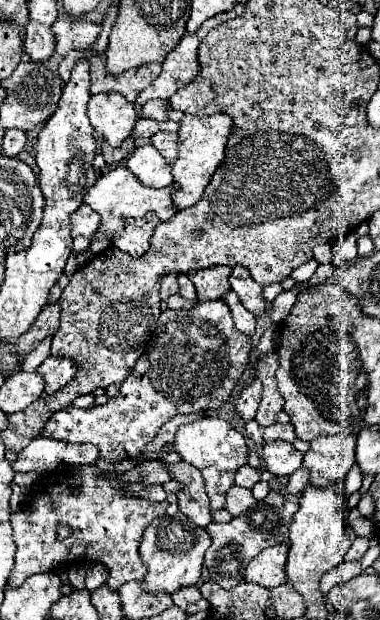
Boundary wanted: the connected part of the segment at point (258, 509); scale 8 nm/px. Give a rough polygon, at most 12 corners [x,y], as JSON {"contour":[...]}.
{"contour":[[270,492],[206,526],[204,566],[224,588],[266,546],[286,544],[298,504]]}

